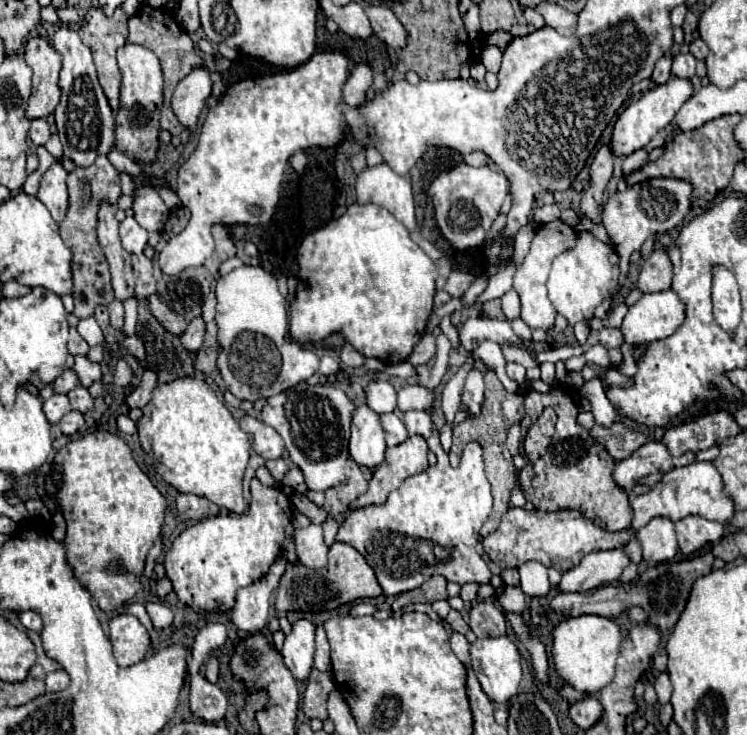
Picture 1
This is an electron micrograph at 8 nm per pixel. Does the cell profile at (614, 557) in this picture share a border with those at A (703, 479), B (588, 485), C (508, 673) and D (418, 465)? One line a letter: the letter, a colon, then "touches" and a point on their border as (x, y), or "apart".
A: touches (628, 554)
B: apart
C: apart
D: apart

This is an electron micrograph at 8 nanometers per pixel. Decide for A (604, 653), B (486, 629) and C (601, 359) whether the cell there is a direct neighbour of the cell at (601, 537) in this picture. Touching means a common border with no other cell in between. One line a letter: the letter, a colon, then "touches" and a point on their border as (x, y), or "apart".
A: apart
B: apart
C: apart

